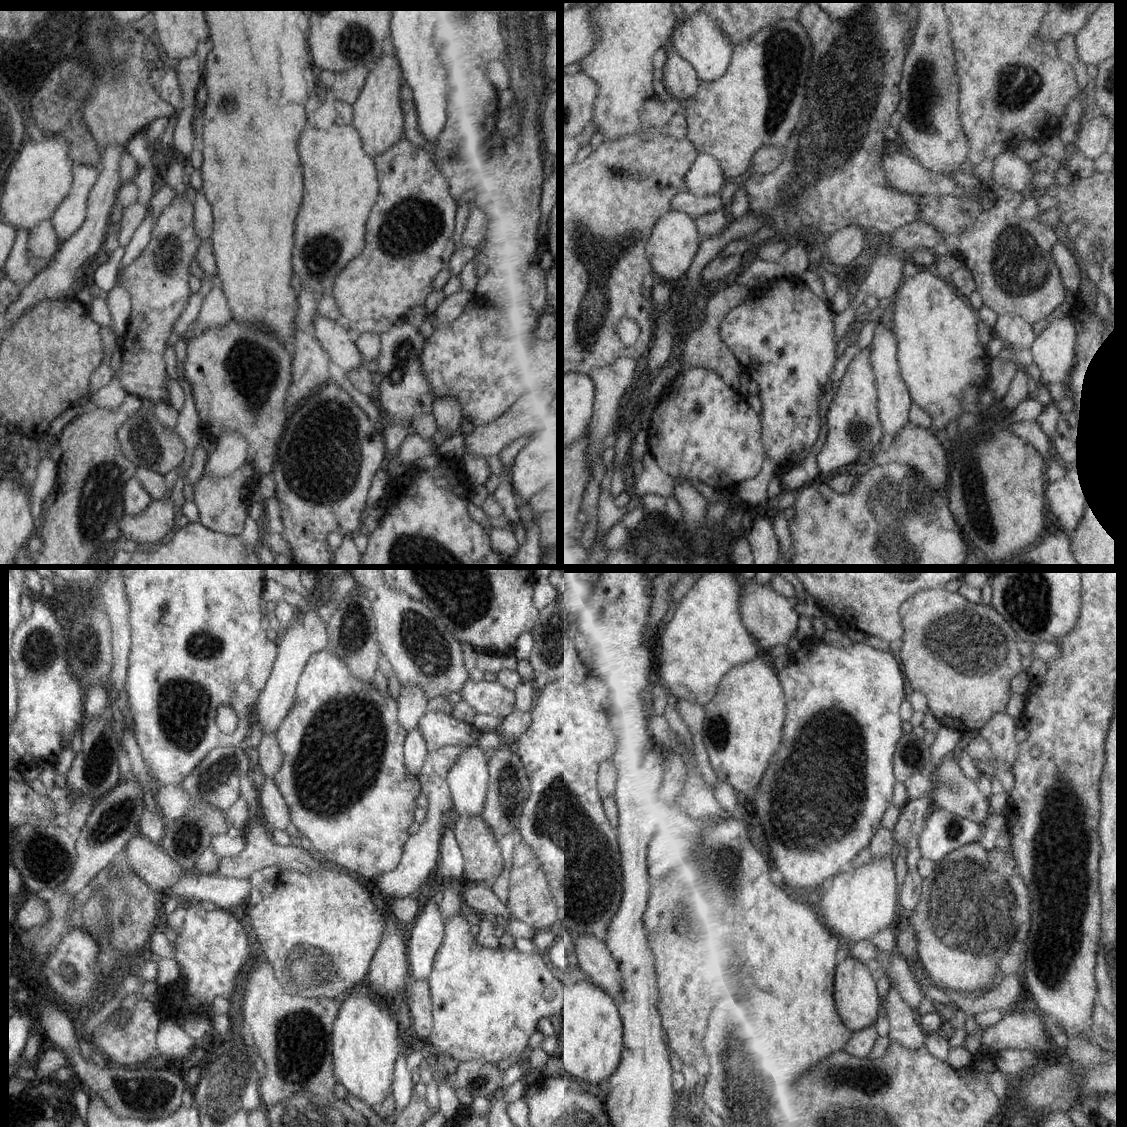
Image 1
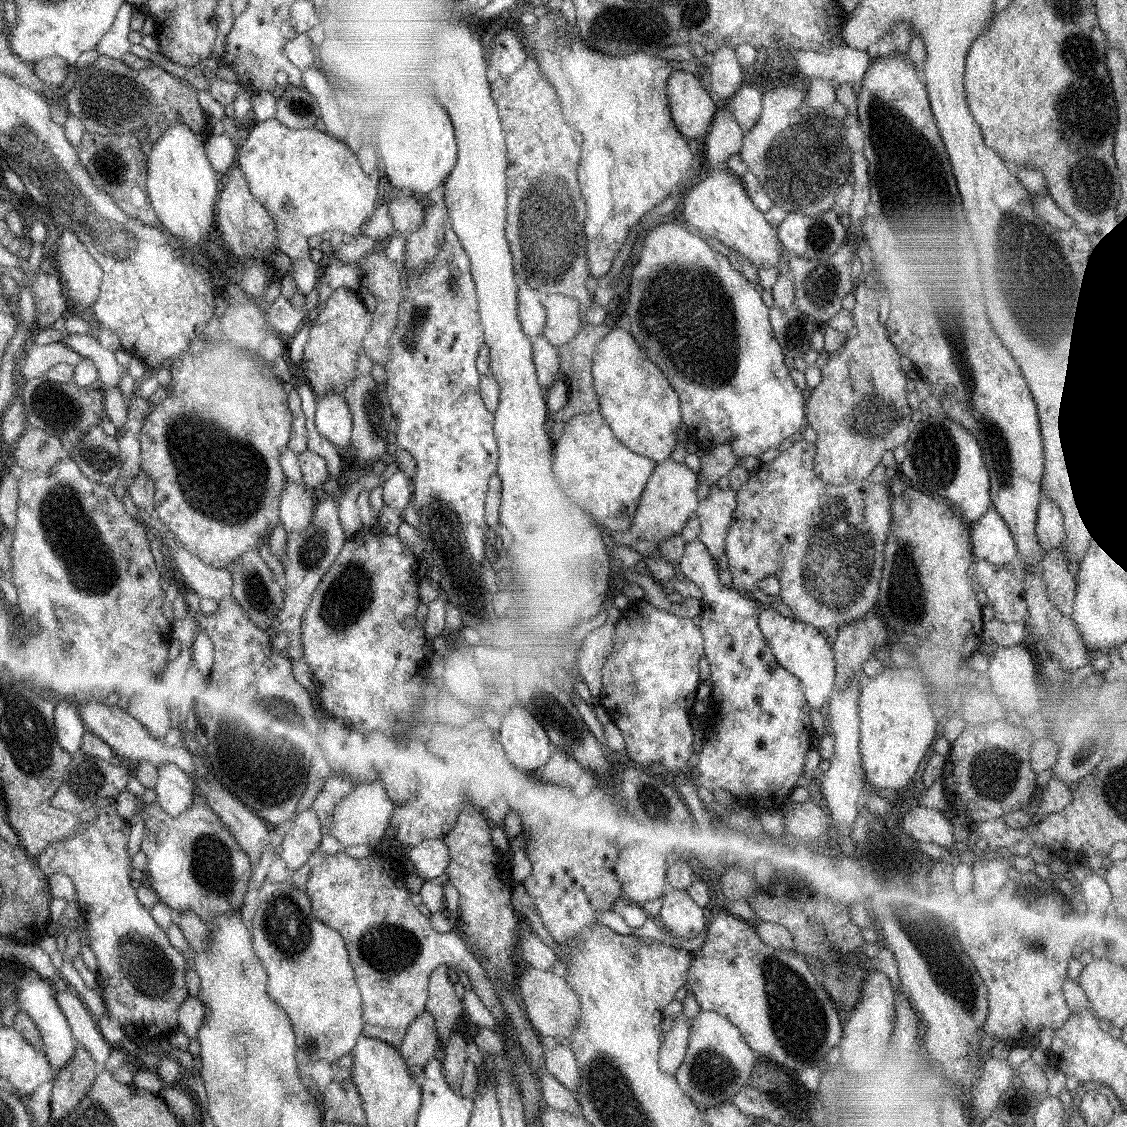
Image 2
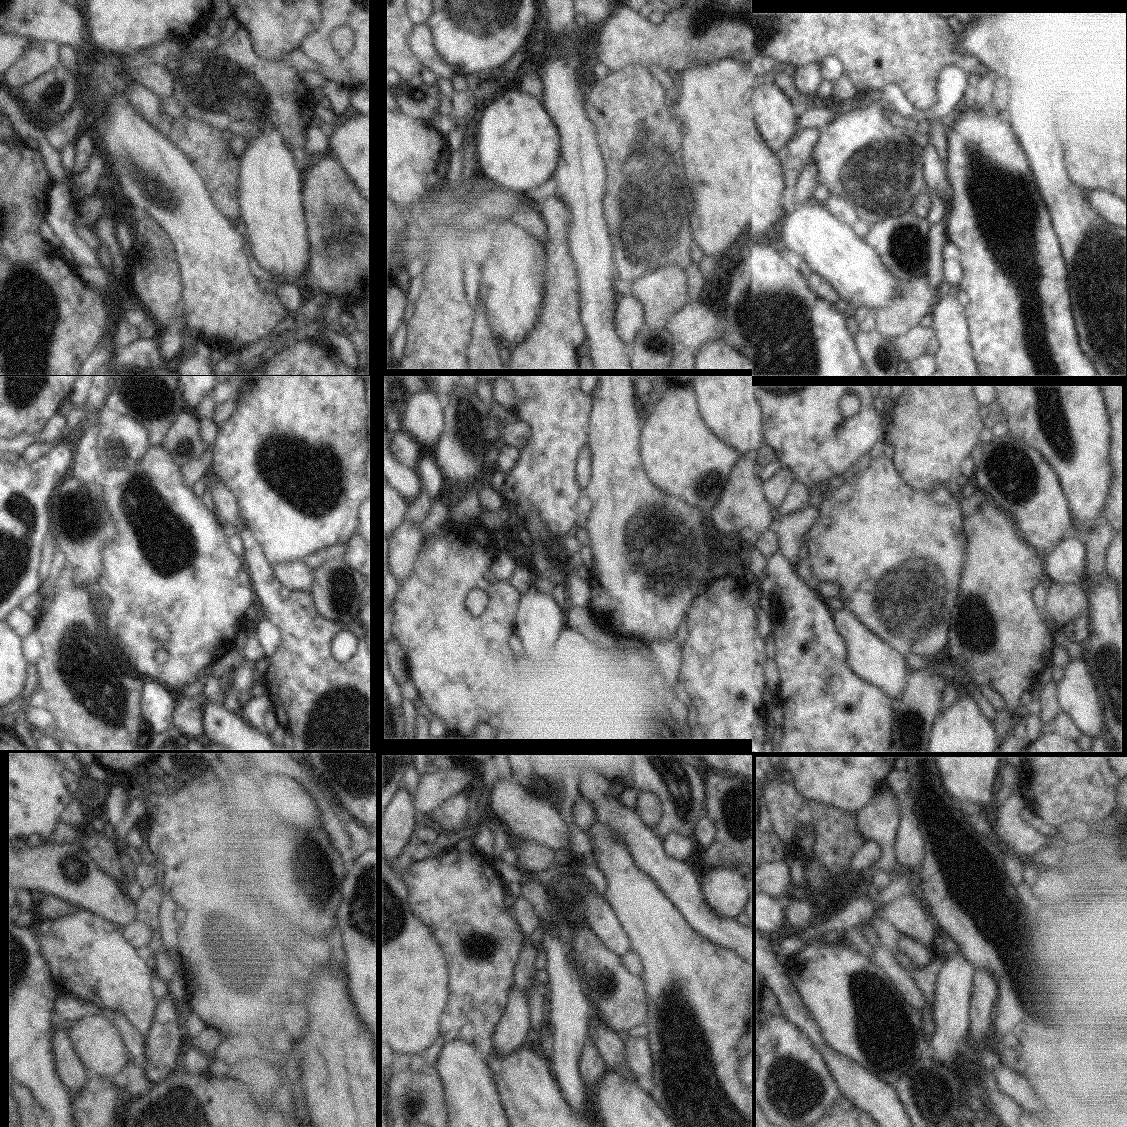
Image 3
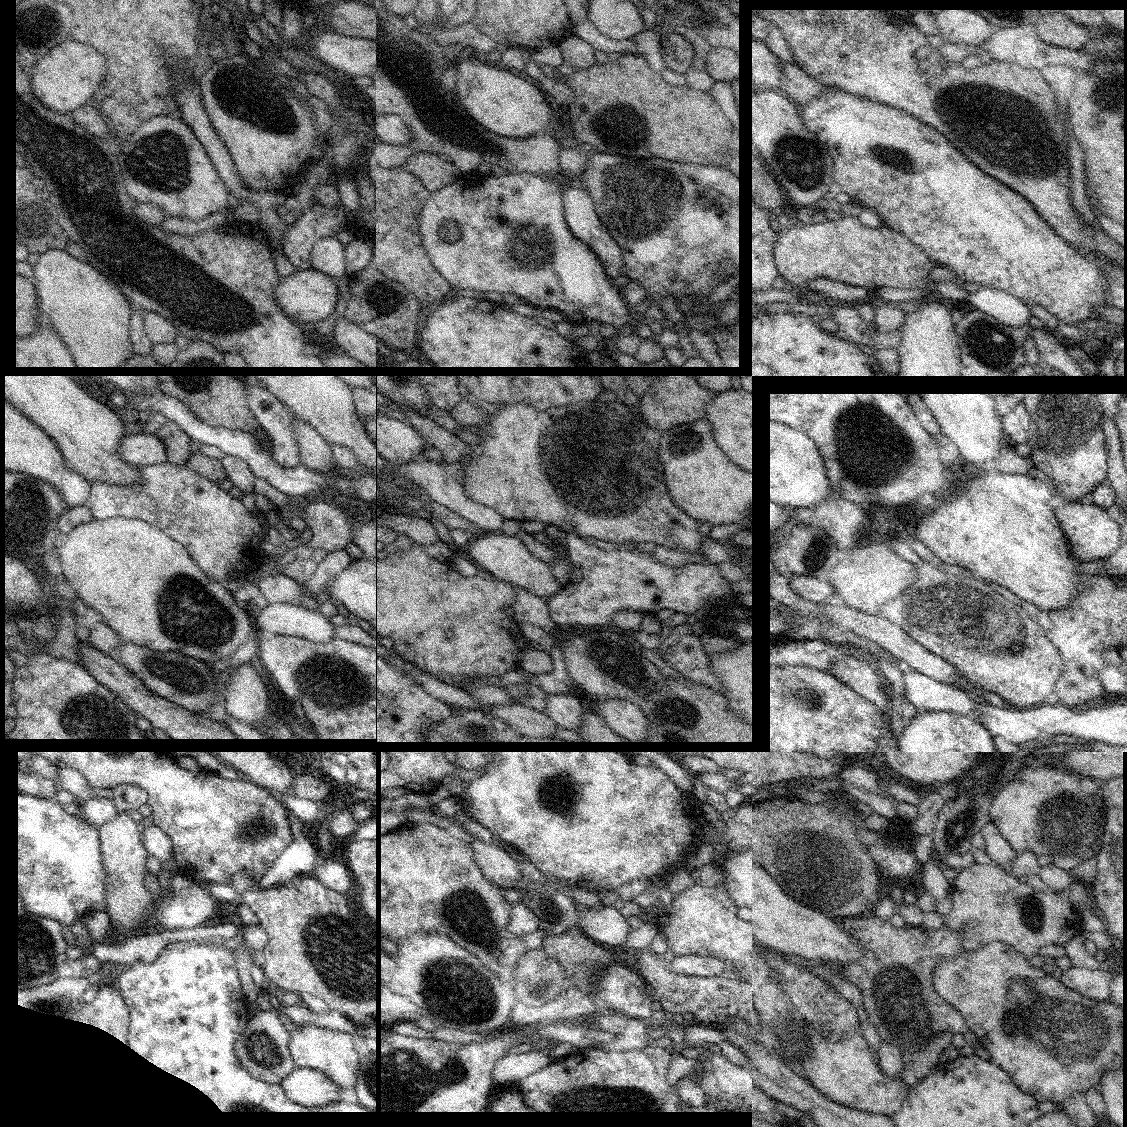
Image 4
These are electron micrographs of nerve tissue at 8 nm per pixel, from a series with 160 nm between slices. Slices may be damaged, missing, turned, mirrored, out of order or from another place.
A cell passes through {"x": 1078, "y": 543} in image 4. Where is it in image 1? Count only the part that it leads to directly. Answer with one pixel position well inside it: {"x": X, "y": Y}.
{"x": 854, "y": 1000}

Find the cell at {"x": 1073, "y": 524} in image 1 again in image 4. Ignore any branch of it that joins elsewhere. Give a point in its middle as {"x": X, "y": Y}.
{"x": 721, "y": 65}

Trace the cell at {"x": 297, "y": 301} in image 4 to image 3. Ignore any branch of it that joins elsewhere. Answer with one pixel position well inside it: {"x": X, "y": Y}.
{"x": 724, "y": 890}

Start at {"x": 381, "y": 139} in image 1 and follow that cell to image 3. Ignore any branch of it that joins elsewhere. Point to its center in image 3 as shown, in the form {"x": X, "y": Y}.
{"x": 476, "y": 1124}

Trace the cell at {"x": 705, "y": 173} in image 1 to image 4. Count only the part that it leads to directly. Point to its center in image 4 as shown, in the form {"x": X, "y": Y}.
{"x": 326, "y": 258}

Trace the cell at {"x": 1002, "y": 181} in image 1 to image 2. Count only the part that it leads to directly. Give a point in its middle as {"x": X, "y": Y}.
{"x": 987, "y": 877}

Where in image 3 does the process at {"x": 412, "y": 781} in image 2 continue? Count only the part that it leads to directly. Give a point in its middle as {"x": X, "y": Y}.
{"x": 529, "y": 817}

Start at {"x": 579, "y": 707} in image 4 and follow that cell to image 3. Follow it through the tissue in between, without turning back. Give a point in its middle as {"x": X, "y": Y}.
{"x": 405, "y": 481}

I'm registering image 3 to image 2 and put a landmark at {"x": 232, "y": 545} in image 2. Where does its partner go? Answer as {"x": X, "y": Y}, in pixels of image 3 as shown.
{"x": 306, "y": 528}

